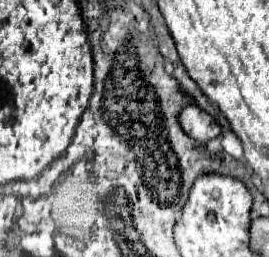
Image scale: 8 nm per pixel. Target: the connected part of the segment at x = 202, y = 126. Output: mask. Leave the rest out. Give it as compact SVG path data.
M196 104L182 110L180 122L182 122L182 128L186 130L186 134L198 142L208 142L212 138L218 138L222 132L220 124L208 112L198 108Z

